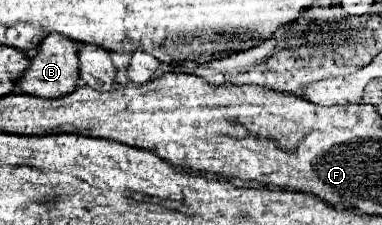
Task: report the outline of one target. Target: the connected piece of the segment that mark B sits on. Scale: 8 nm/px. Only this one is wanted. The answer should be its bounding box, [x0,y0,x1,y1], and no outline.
[17,33,79,97]

